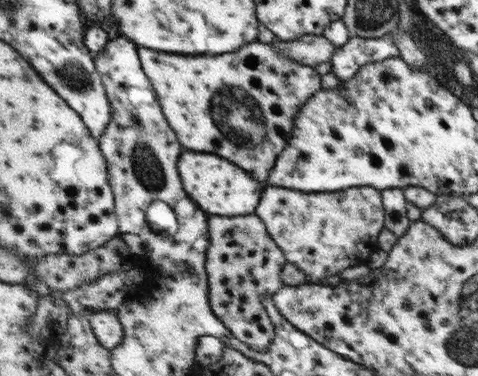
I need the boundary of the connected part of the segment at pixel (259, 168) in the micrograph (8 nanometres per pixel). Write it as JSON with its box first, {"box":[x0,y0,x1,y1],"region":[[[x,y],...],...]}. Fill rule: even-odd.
{"box":[139,41,321,183],"region":[[[254,41],[246,43],[239,50],[227,55],[171,55],[161,51],[139,51],[143,55],[143,71],[151,75],[151,83],[155,83],[155,91],[159,91],[159,99],[163,99],[163,111],[167,111],[167,121],[175,131],[179,131],[179,139],[183,139],[183,147],[201,153],[215,153],[223,155],[225,159],[235,159],[239,167],[247,167],[255,179],[265,183],[270,172],[277,165],[277,156],[289,143],[293,134],[294,121],[302,105],[315,94],[321,87],[321,76],[314,67],[297,63],[294,59],[283,57],[271,43]],[[217,125],[233,135],[231,139],[239,139],[239,147],[233,145],[225,135],[217,129]]]}

